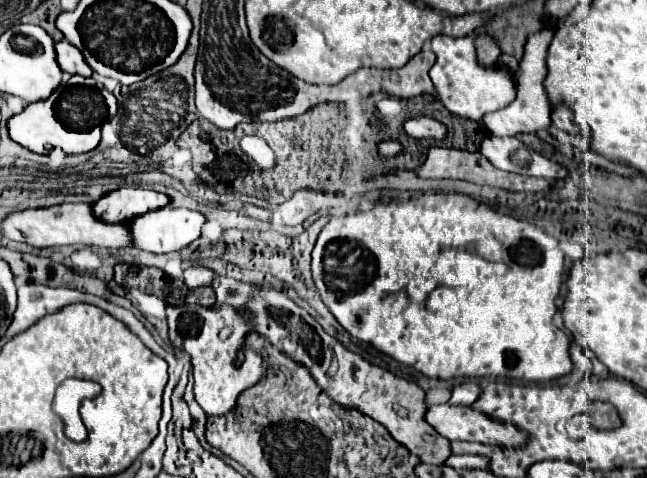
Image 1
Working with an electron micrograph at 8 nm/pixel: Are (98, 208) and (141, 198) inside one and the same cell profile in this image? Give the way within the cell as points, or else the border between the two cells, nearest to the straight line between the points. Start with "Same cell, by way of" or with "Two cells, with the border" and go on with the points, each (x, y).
Same cell, by way of (101, 206)

